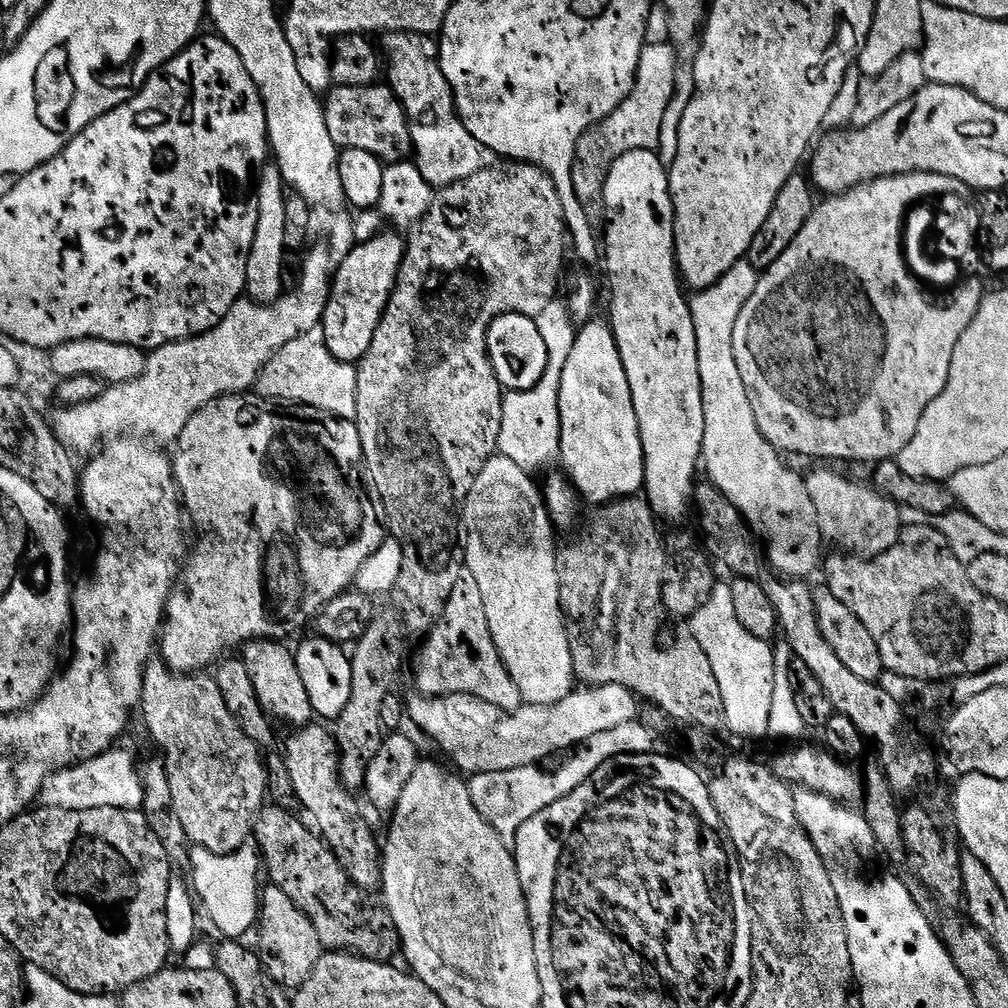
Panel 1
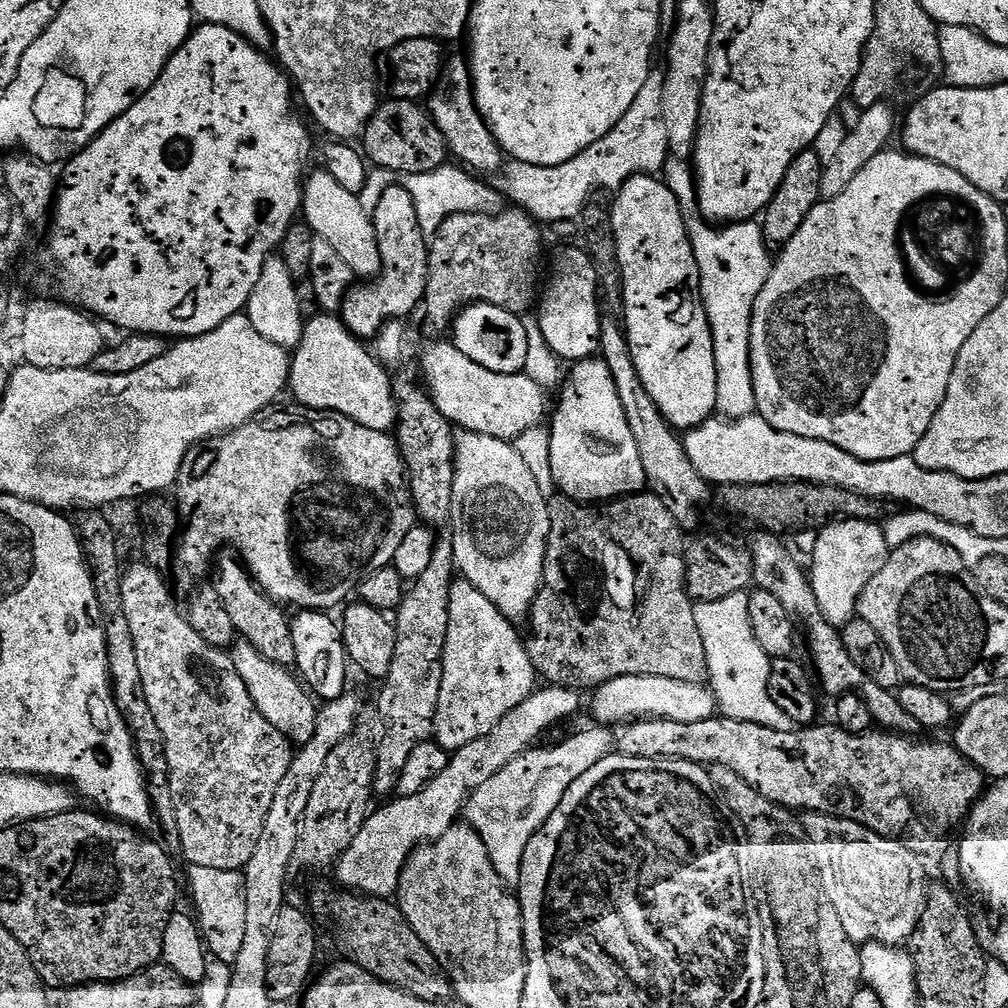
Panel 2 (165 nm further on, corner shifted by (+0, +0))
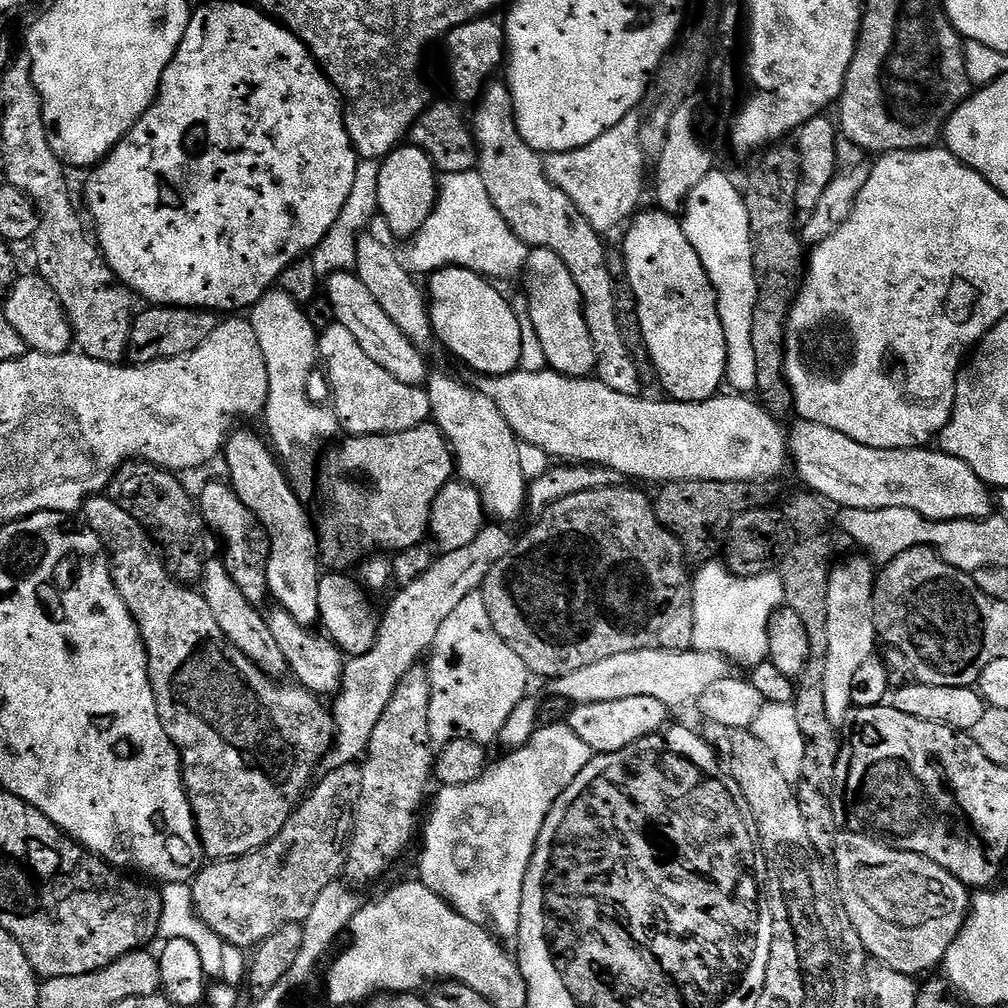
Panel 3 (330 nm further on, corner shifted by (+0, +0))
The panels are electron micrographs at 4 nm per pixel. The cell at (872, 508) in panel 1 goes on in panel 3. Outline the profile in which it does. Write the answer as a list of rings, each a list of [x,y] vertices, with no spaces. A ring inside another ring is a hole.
[[[863,555],[860,556],[846,561],[845,564],[837,563],[833,567],[830,594],[826,598],[828,645],[826,646],[826,678],[822,678],[822,690],[826,697],[826,714],[829,715],[830,722],[838,726],[844,726],[844,723],[847,725],[850,720],[853,709],[850,690],[854,674],[865,664],[866,658],[875,656],[878,652],[878,648],[876,649],[878,637],[872,609],[872,589],[877,573],[874,571],[873,561]]]

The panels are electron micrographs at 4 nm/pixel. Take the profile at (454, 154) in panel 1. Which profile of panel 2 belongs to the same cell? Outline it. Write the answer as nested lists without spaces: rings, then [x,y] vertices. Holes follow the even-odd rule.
[[[653,70],[648,73],[642,90],[638,90],[638,98],[634,98],[634,106],[594,146],[582,150],[570,162],[562,162],[558,166],[530,166],[530,162],[509,159],[505,163],[502,174],[497,175],[494,180],[494,187],[505,201],[513,200],[513,205],[519,206],[523,211],[531,214],[537,221],[548,224],[560,224],[563,220],[579,221],[589,207],[588,199],[592,192],[599,188],[612,188],[618,190],[631,176],[643,176],[645,174],[656,174],[663,169],[664,164],[670,159],[668,146],[668,134],[666,130],[666,114],[664,113],[664,77],[665,73]]]

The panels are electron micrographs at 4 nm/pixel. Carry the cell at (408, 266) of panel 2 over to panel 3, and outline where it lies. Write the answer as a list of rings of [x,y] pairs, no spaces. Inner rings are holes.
[[[415,146],[396,147],[390,155],[384,157],[378,174],[379,215],[384,216],[388,228],[396,236],[411,238],[430,218],[436,205],[438,191],[438,173],[432,167],[432,159]]]

